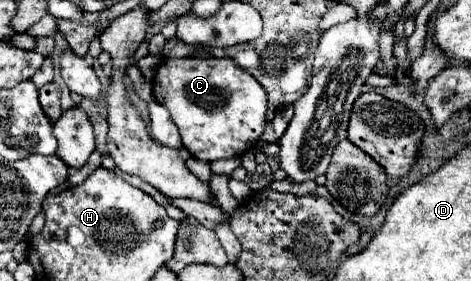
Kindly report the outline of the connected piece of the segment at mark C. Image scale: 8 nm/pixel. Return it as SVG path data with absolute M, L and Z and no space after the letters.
M215 57L163 59L153 79L153 93L155 101L169 109L185 149L207 163L247 153L267 125L265 89L235 61Z

